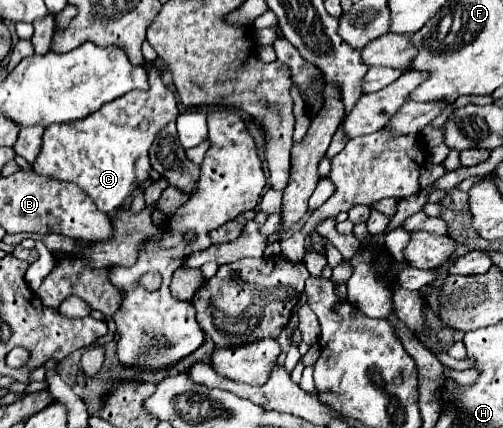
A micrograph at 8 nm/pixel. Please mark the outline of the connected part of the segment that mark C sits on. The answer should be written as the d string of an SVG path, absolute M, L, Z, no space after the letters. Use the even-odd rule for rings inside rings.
M150 64L150 88L146 92L126 92L118 100L104 104L84 120L68 124L50 124L44 130L44 144L34 162L34 172L78 184L92 202L112 216L124 200L148 178L152 166L148 150L154 136L178 118L178 106L172 90L162 82L158 70Z

